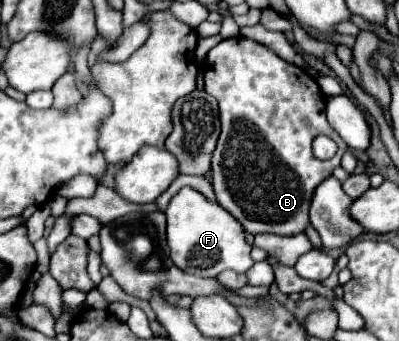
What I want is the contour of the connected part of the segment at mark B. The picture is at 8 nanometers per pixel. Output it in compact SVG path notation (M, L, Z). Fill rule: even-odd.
M247 37L223 39L219 45L215 45L209 51L205 63L207 63L205 91L217 97L219 117L221 117L221 137L217 141L217 149L213 151L213 165L211 165L217 201L225 205L225 209L241 225L245 225L245 231L251 235L303 233L311 225L309 205L317 185L329 179L333 169L341 165L343 153L349 149L325 117L323 91L307 71L283 61L265 45ZM313 133L327 135L339 145L339 151L333 159L321 161L313 155L311 149Z

